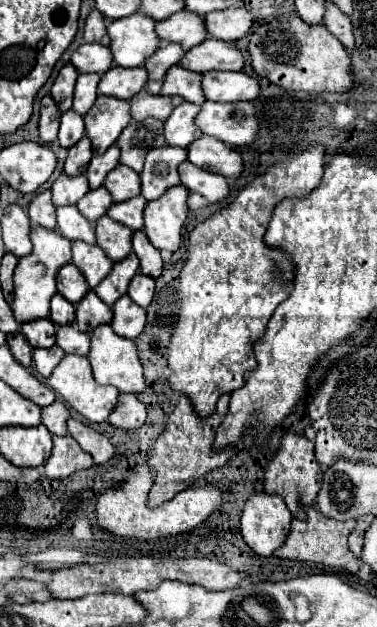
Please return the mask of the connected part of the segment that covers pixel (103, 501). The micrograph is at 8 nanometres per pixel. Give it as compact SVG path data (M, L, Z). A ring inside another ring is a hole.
M141 467L135 475L131 475L121 487L107 489L97 499L97 525L119 535L119 537L137 537L137 539L157 539L157 537L169 537L183 531L189 531L197 527L201 521L205 521L219 505L221 505L221 491L213 483L201 483L191 487L191 491L177 493L171 501L161 503L159 507L151 509L147 507L147 495L153 481L153 469Z

